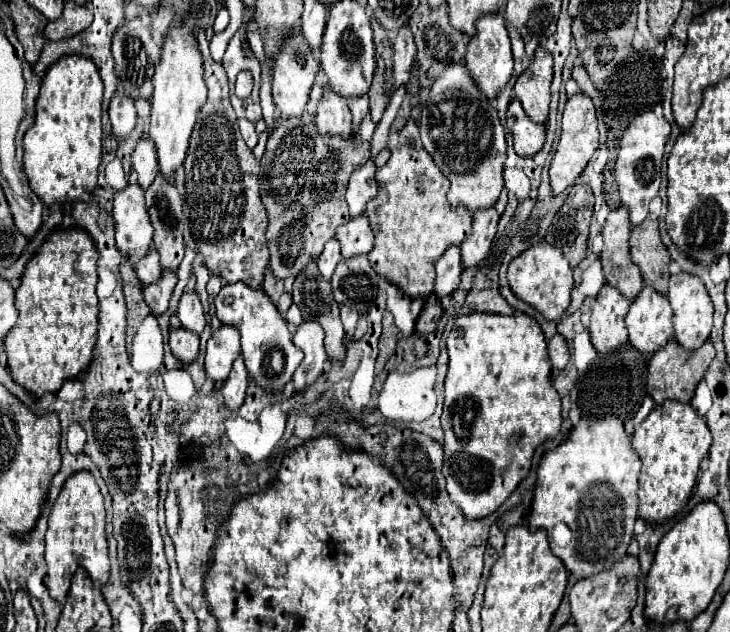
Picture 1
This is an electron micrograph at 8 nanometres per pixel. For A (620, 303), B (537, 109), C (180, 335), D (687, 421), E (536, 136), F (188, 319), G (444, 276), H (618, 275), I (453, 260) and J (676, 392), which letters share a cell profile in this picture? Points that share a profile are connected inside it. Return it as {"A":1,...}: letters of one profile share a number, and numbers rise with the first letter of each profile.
{"A":1,"B":2,"C":3,"D":4,"E":5,"F":6,"G":7,"H":8,"I":7,"J":9}

